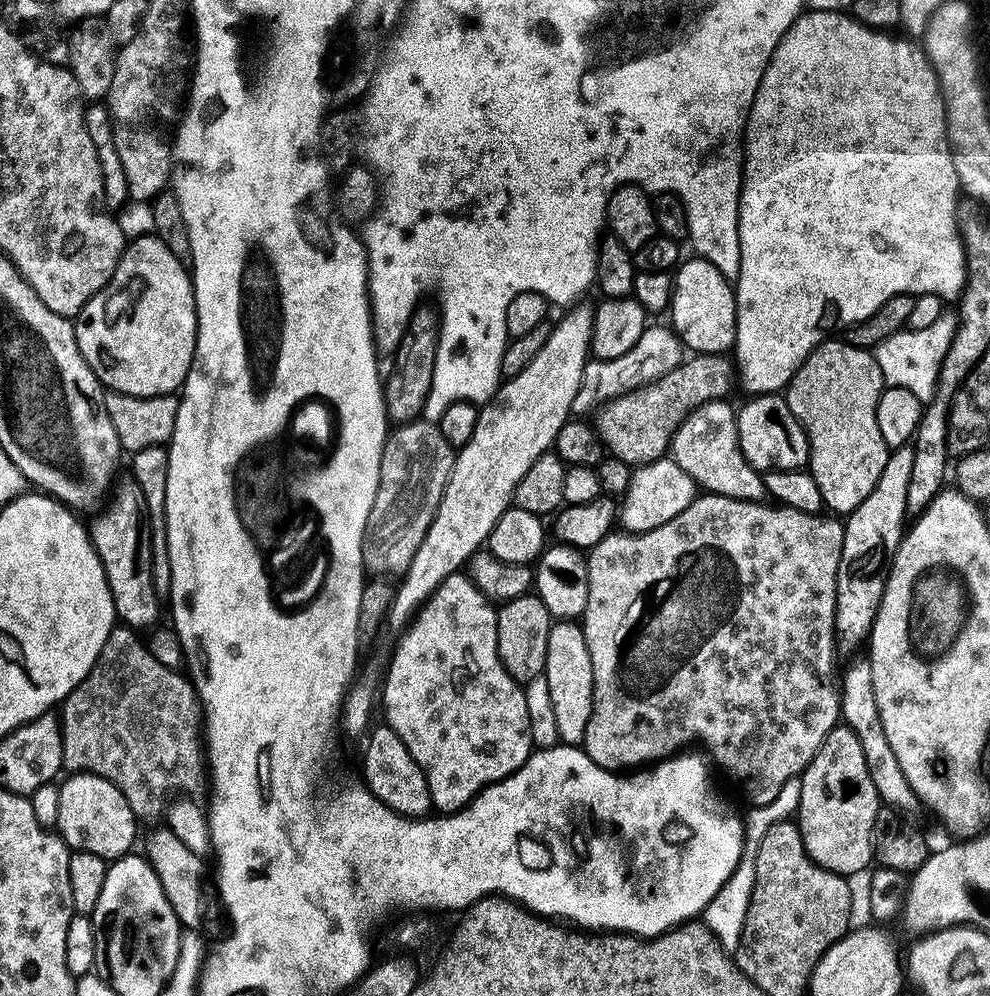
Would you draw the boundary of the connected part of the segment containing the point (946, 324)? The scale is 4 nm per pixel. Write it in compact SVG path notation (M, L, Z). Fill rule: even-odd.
M945 314L927 330L917 332L905 330L886 338L886 342L882 342L874 350L878 366L882 366L885 385L889 388L910 390L910 394L914 394L914 398L918 398L921 402L933 400L939 386L943 360L955 340L957 325L955 315Z

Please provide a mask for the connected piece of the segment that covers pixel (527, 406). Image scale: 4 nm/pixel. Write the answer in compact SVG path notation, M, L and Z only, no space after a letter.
M576 306L563 313L560 325L549 331L546 346L538 350L538 358L534 358L534 362L530 362L530 366L522 370L522 374L501 383L500 391L496 393L495 398L479 409L477 428L469 444L459 449L452 477L442 498L442 506L438 506L438 514L422 546L418 546L418 554L414 554L414 562L408 567L396 588L396 597L392 609L388 611L387 623L387 627L393 628L396 634L403 633L416 619L416 613L442 586L442 582L446 582L446 578L457 575L468 561L487 545L494 526L498 526L502 514L506 514L509 508L513 507L518 486L522 478L526 478L530 466L534 466L538 458L547 456L553 451L559 432L570 421L573 415L572 407L582 384L582 374L590 362L592 331L596 317L591 307L589 309L580 307L584 306Z

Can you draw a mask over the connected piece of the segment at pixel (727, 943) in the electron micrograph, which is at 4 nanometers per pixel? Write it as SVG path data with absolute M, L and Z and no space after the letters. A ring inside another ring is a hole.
M796 777L786 782L781 794L768 807L755 808L749 811L750 816L745 821L745 851L740 860L739 870L732 875L730 882L723 887L707 910L704 911L703 921L716 936L716 940L724 951L734 954L741 946L742 934L745 932L746 918L749 916L750 902L752 901L754 886L757 882L757 852L762 839L769 833L771 826L782 821L792 820L800 810L802 798L802 778Z

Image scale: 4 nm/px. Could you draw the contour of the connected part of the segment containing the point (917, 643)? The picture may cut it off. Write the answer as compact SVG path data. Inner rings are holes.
M932 564L914 580L908 598L908 646L920 664L942 664L956 648L974 616L974 594L966 574L950 564Z

